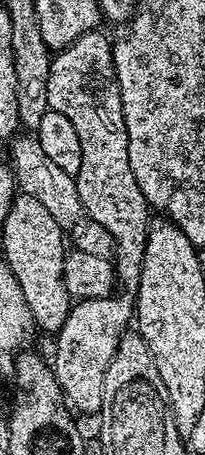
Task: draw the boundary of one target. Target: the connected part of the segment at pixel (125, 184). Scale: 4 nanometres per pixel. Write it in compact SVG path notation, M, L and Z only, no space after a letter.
M100 28L87 31L75 41L60 50L50 60L47 75L47 103L50 109L59 111L73 124L79 134L79 147L83 147L83 163L79 163L77 172L77 190L84 216L90 221L101 224L111 235L115 250L115 268L117 285L120 291L112 297L100 297L90 301L77 301L72 306L63 323L63 327L55 335L57 346L51 356L51 368L61 388L61 396L70 410L81 413L100 414L103 403L103 383L107 375L107 367L117 345L126 332L125 324L135 317L135 297L141 278L141 264L147 247L151 228L151 210L145 202L143 191L139 191L139 183L135 183L135 171L131 171L131 159L127 155L127 127L123 119L123 103L119 95L119 83L113 66L113 41Z

